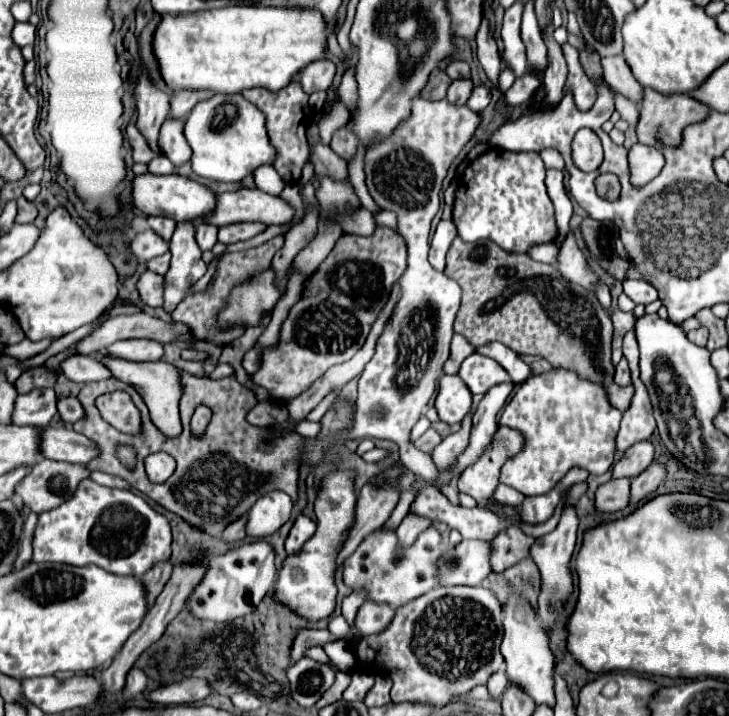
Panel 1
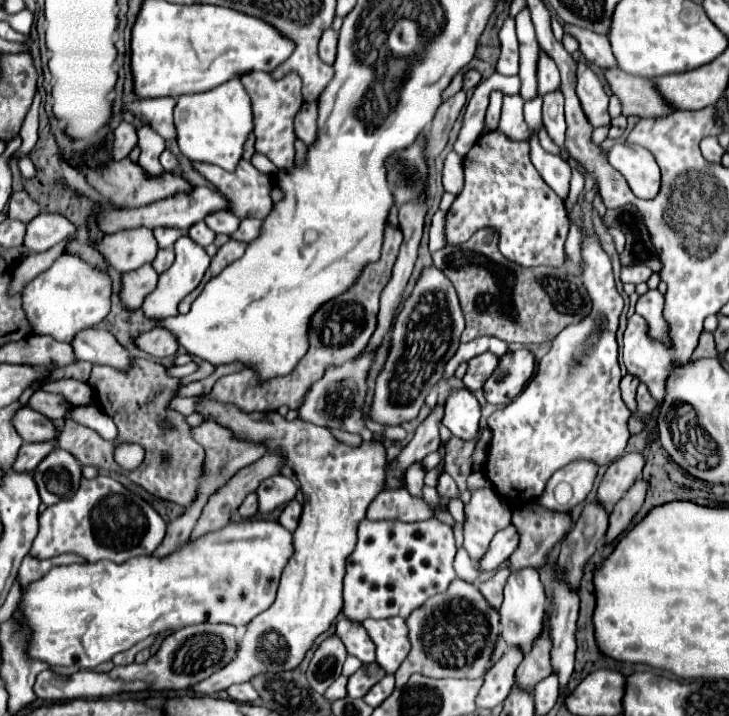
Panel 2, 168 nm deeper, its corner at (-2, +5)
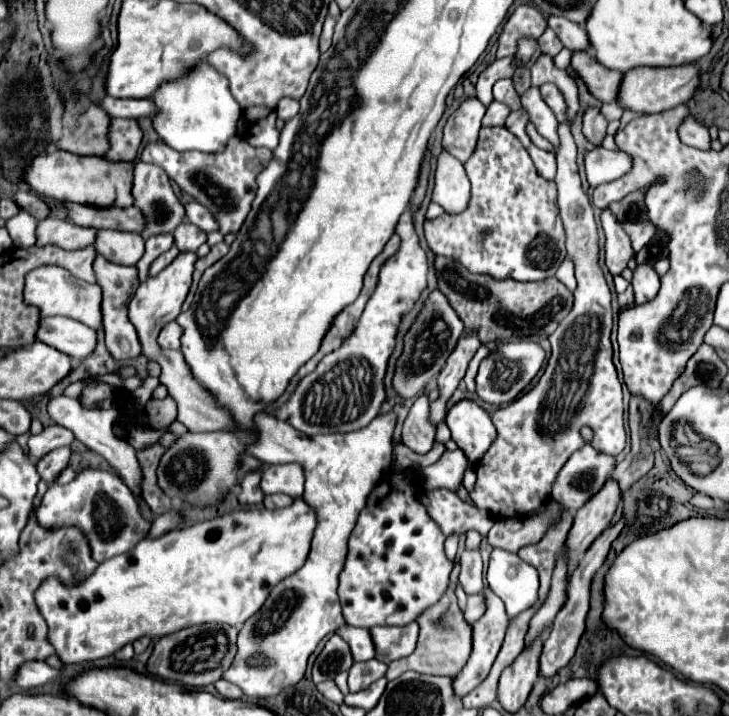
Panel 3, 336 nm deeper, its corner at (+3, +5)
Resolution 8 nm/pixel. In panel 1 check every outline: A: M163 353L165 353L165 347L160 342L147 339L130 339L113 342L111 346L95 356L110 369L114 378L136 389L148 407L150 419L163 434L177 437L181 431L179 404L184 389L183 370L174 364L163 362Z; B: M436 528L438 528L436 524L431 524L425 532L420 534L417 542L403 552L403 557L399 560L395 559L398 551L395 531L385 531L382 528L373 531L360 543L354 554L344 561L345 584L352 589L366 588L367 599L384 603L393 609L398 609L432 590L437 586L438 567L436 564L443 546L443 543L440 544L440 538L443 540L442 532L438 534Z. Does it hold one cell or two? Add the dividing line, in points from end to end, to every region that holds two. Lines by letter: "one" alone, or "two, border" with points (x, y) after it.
A: two, border (106, 349), (113, 357), (126, 358), (132, 361), (161, 359)
B: one

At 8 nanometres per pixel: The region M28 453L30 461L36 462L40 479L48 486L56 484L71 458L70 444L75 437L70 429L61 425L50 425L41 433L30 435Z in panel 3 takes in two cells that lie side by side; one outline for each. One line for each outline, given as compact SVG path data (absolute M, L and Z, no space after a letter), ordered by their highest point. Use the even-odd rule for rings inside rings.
M50 425L43 428L41 433L30 435L28 442L28 453L30 461L37 462L47 453L58 447L70 446L75 437L70 429L61 425Z
M65 446L58 447L41 457L36 462L36 469L40 479L47 483L48 486L56 484L56 480L60 478L64 469L69 466L71 454L70 446Z

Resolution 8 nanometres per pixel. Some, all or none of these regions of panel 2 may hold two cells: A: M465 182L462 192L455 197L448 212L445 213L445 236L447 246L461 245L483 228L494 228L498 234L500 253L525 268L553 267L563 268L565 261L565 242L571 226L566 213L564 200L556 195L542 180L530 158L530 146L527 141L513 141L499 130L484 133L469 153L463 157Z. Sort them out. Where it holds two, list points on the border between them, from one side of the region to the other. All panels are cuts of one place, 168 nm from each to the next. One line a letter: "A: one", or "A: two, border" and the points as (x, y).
A: one

